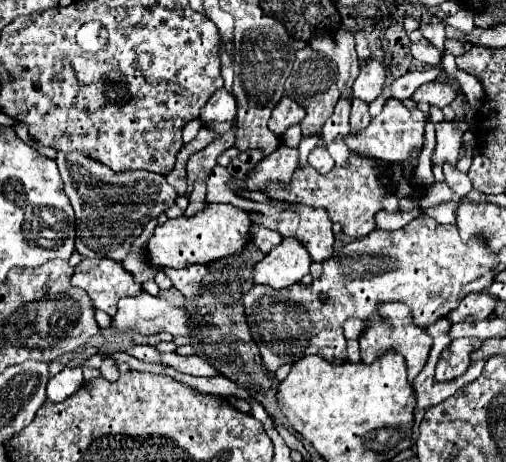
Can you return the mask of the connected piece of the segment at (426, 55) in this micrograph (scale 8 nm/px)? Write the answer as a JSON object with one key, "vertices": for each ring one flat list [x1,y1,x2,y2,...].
{"vertices":[[418,41,411,44,410,47,412,56,426,65,438,65,442,59,442,53,428,41]]}

